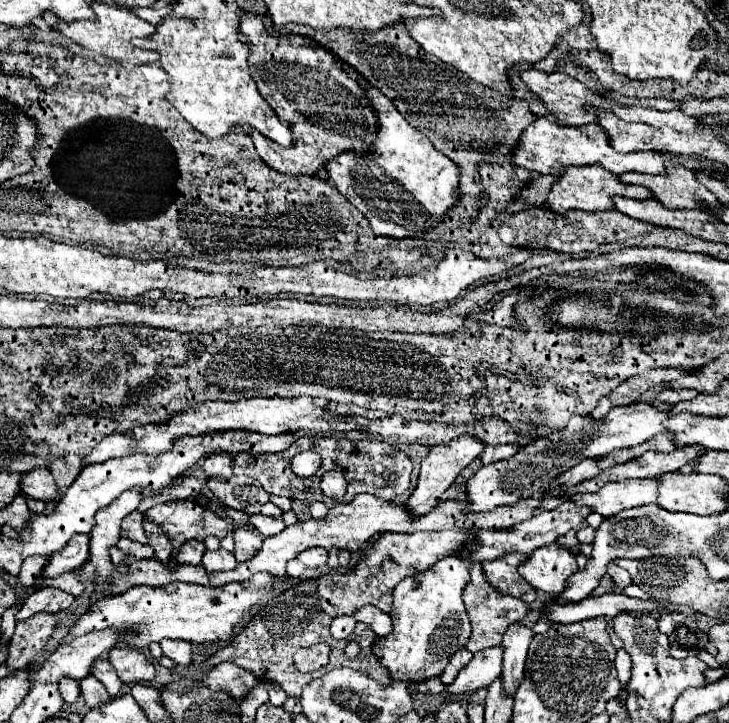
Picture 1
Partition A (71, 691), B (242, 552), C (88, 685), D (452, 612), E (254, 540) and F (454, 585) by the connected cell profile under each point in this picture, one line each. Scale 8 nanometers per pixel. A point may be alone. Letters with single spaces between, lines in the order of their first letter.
A
B E
C
D F

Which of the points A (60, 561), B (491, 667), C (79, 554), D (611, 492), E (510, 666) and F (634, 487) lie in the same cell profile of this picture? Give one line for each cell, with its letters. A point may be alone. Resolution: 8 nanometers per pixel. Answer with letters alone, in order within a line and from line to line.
A C
B
D F
E

